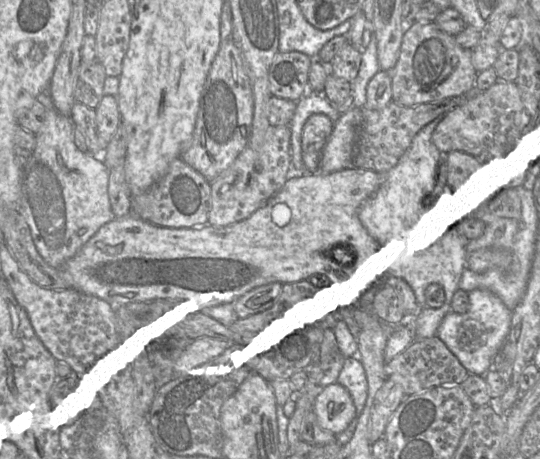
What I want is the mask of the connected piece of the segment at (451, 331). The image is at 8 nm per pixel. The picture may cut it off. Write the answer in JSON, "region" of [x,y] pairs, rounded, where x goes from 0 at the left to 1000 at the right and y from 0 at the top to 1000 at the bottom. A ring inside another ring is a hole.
{"region":[[[883,625],[861,634],[865,636],[869,651],[865,671],[859,678],[843,678],[831,669],[811,706],[807,730],[844,776],[867,813],[891,817],[907,802],[913,776],[928,756],[939,730],[943,710],[943,673],[933,667],[917,641],[900,627]]]}

